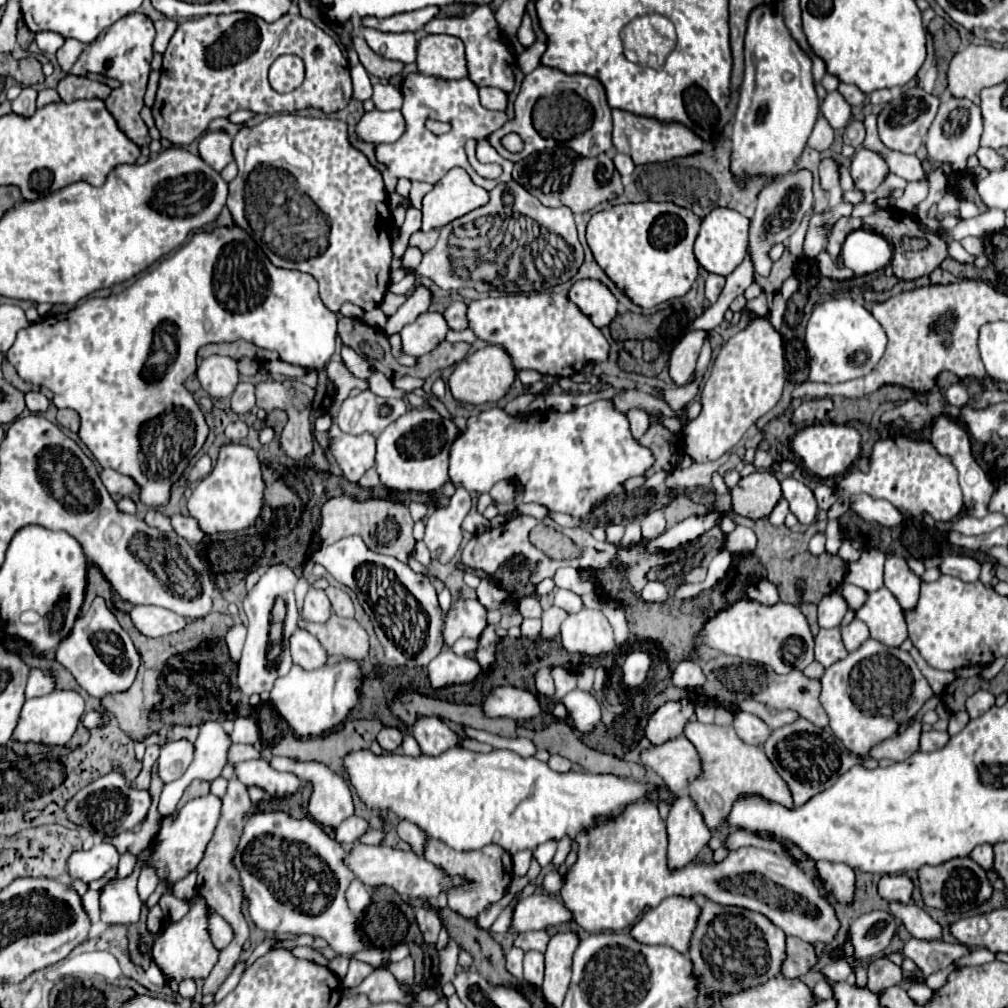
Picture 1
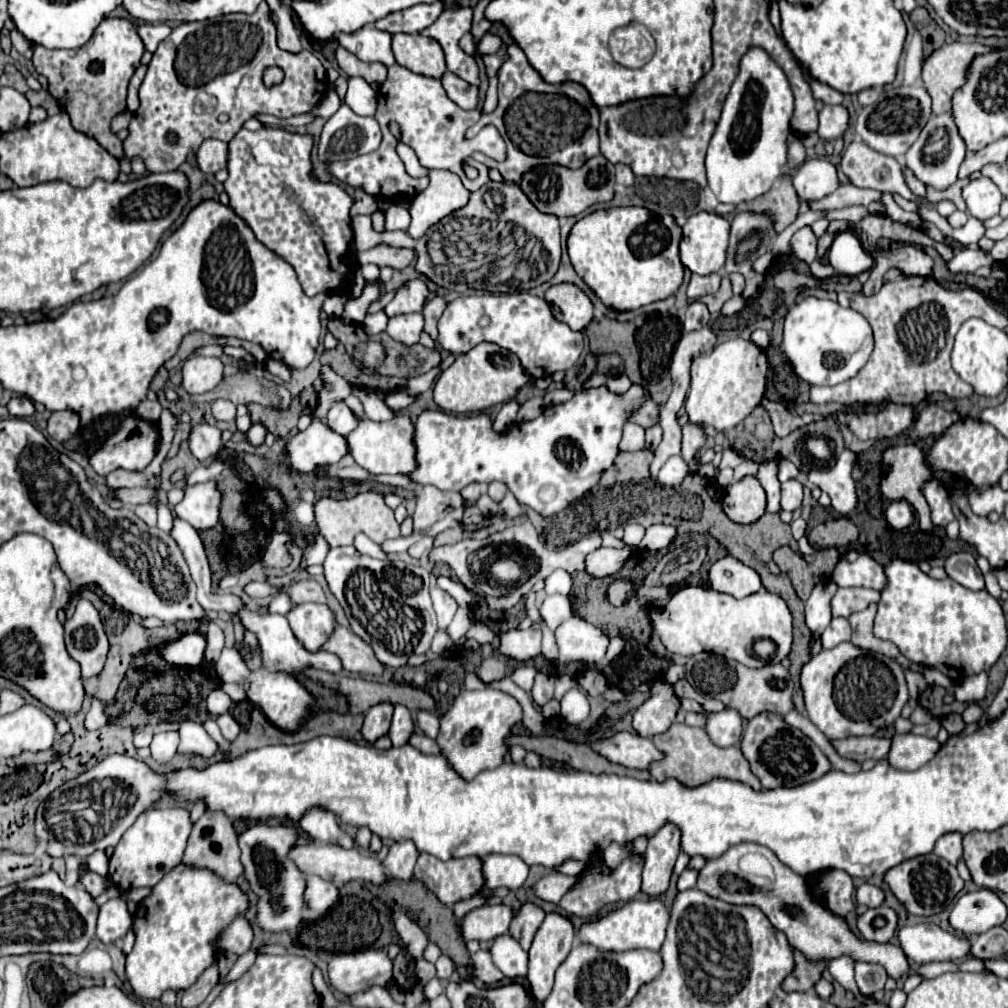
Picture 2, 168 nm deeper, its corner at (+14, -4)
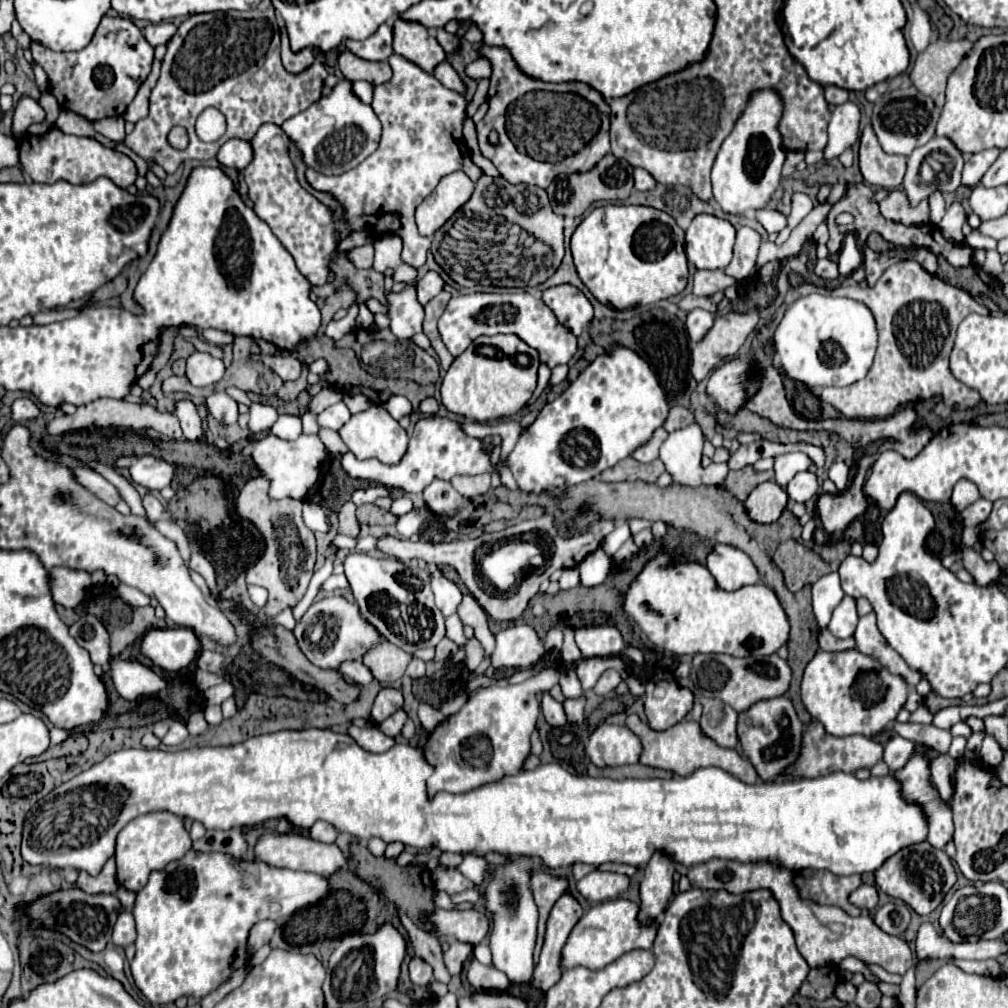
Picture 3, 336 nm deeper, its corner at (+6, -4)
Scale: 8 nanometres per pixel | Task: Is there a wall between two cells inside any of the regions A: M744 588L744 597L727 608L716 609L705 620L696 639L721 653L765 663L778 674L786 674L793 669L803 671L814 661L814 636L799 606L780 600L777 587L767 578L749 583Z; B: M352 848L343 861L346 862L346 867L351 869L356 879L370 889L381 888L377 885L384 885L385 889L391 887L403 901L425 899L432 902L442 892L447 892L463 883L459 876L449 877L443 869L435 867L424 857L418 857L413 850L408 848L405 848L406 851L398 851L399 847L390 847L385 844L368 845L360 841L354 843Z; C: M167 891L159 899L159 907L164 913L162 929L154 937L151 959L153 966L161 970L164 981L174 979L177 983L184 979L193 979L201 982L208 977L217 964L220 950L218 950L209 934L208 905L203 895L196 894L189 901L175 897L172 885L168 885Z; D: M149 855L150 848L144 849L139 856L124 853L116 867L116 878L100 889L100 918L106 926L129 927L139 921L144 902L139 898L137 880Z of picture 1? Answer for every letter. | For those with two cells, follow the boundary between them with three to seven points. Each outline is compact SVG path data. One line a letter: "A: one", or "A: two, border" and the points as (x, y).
A: two, border (744, 597), (747, 596), (764, 604), (773, 604), (779, 601)
B: one
C: two, border (189, 901), (188, 909), (183, 916), (177, 920), (164, 920)
D: two, border (136, 856), (132, 872), (122, 878), (116, 878)

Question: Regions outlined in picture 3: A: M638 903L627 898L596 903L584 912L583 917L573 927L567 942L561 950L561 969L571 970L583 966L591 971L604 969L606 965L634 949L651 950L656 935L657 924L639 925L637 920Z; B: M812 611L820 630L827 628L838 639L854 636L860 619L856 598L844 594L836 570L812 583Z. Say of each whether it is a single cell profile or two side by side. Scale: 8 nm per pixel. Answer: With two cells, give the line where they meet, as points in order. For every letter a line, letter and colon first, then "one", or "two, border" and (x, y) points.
A: one
B: two, border (844, 594), (832, 611), (832, 615), (826, 625), (827, 627)

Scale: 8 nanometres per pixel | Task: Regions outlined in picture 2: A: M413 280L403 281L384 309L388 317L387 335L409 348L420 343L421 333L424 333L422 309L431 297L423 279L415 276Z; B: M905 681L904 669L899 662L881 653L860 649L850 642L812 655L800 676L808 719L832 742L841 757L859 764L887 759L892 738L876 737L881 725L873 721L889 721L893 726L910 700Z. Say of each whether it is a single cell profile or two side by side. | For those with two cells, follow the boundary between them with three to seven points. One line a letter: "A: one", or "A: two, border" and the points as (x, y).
A: two, border (421, 312), (409, 312), (388, 318)
B: two, border (874, 736), (851, 735), (832, 742)

